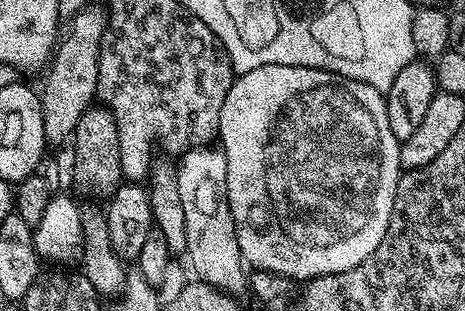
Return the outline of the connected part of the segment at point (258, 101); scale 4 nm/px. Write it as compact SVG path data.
M265 64L261 68L253 68L253 72L238 75L232 82L229 96L225 96L225 104L221 104L219 109L218 141L227 161L227 199L237 232L239 253L248 267L279 273L294 280L310 280L317 276L340 274L349 272L349 268L357 268L357 264L361 264L361 260L368 258L377 248L377 244L381 244L389 228L401 167L400 142L389 128L387 99L377 88L332 74L330 70L289 64Z

